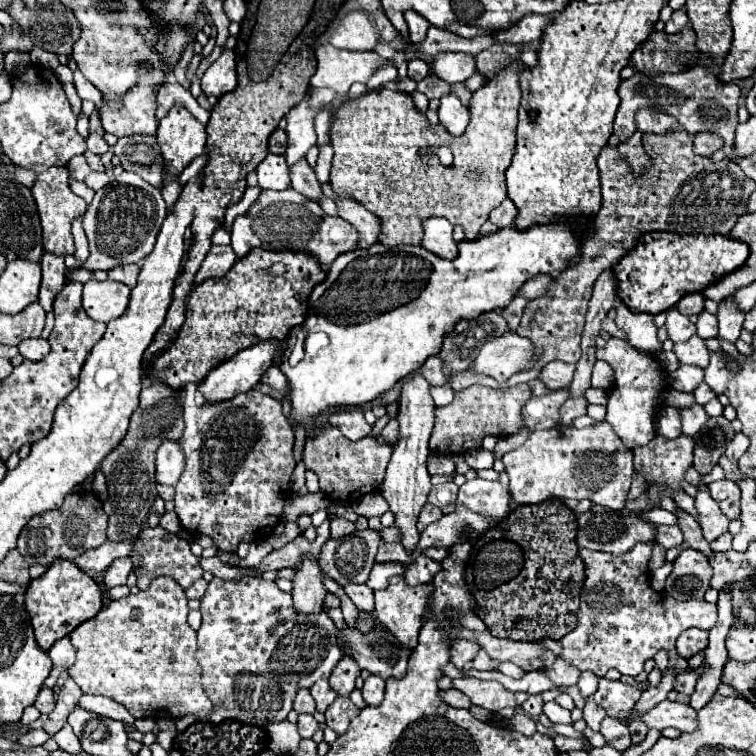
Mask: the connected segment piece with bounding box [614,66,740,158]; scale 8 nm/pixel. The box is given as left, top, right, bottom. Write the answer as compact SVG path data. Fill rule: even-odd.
M694 66L686 72L678 72L678 74L660 74L660 76L644 76L642 72L636 72L634 76L630 76L628 80L620 82L618 88L618 96L620 96L620 108L614 120L614 136L618 136L620 142L624 142L626 138L630 138L630 134L634 134L636 130L636 122L634 122L634 114L642 108L656 108L662 110L666 114L672 114L678 118L678 122L686 128L688 134L698 134L698 132L714 132L718 136L724 138L724 152L730 154L730 158L734 158L732 154L732 146L734 146L734 130L738 126L738 116L736 116L736 108L738 108L738 98L740 98L740 88L736 84L726 84L720 82L712 72L708 72L706 66Z

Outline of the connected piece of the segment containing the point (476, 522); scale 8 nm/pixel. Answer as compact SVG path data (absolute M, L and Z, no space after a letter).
M458 508L452 514L444 514L438 522L426 526L424 532L420 532L420 540L418 540L418 548L448 548L454 542L458 542L462 538L464 528L470 526L470 534L482 534L484 530L490 528L490 524L478 516L476 512L470 512L468 508L462 510Z

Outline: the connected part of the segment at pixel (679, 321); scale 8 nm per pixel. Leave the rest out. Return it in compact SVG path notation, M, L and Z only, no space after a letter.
M676 308L668 310L668 320L666 320L666 330L668 330L668 338L672 342L686 342L690 336L696 334L696 326L694 322L680 314Z

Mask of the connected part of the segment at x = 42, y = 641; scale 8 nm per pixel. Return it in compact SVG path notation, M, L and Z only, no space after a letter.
M56 560L40 578L34 578L28 584L24 604L30 614L38 646L42 646L42 650L48 650L58 638L64 638L76 626L94 618L94 614L102 610L102 590L98 582L74 562Z

